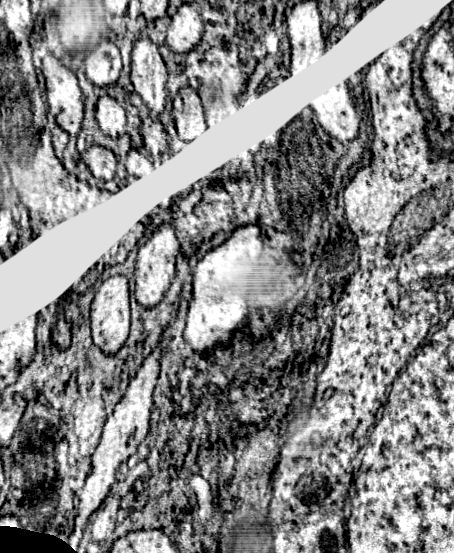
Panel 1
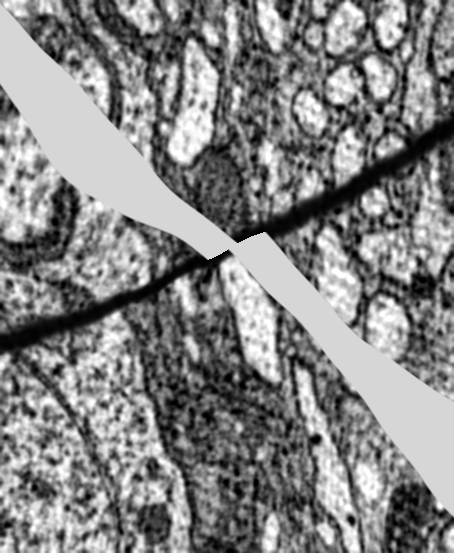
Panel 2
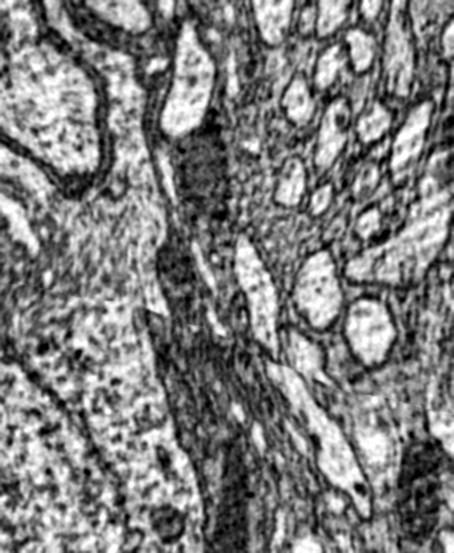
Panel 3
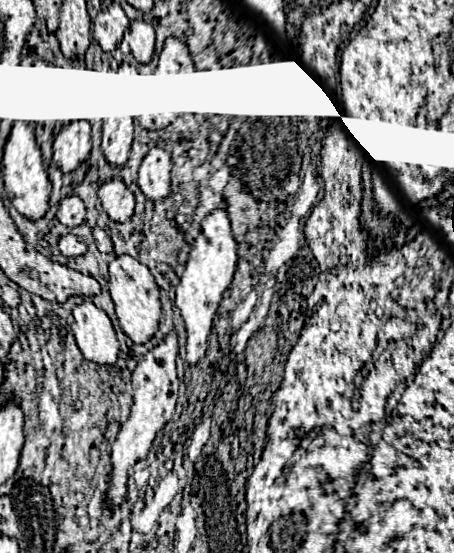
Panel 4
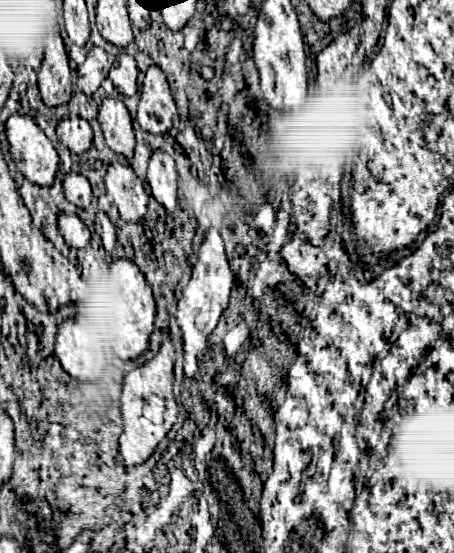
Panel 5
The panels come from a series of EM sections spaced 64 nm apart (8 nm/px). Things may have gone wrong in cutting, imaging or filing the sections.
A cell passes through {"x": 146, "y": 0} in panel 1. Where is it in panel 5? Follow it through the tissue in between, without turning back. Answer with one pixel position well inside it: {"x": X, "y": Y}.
{"x": 125, "y": 74}

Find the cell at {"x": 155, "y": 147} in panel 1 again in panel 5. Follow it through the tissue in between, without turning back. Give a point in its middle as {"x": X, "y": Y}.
{"x": 122, "y": 185}

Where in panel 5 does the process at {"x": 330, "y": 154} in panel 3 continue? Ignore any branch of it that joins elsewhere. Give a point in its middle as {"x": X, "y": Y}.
{"x": 114, "y": 116}

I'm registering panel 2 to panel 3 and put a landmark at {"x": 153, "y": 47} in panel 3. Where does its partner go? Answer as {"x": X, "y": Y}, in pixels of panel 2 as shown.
{"x": 164, "y": 49}

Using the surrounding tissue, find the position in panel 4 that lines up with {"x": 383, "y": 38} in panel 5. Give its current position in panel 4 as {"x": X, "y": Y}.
{"x": 373, "y": 7}

